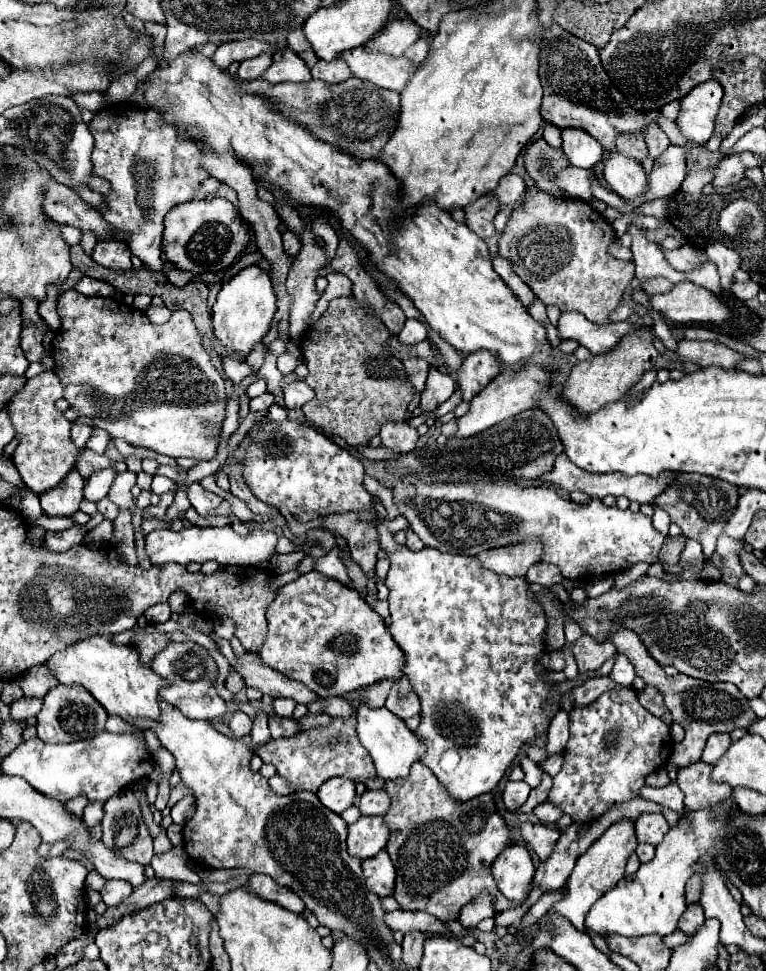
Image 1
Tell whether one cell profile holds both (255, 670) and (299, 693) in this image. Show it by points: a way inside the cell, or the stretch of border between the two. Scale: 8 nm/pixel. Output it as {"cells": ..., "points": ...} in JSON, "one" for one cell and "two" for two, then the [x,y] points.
{"cells":"one","points":[[277,681]]}

